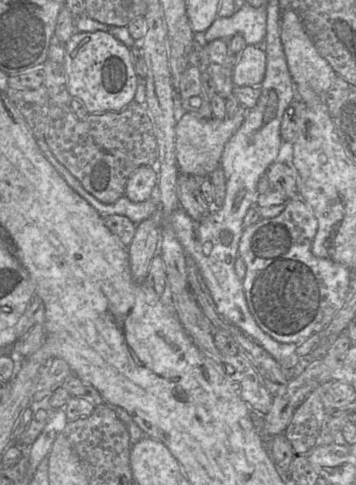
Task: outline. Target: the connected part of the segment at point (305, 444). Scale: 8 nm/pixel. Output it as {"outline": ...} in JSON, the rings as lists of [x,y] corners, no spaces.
{"outline":[[[327,386],[316,388],[306,397],[284,431],[295,455],[307,455],[319,443],[319,435],[328,416],[321,401]]]}

